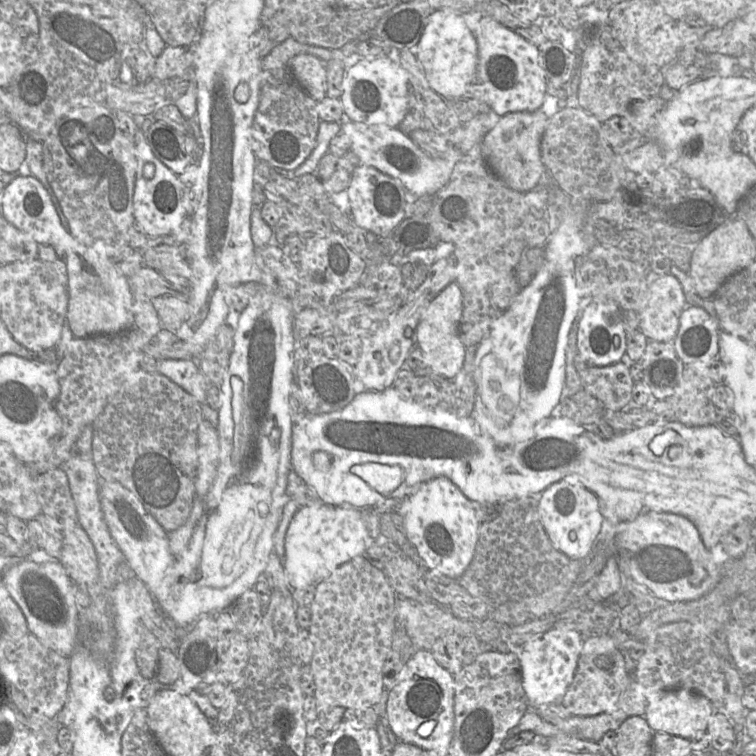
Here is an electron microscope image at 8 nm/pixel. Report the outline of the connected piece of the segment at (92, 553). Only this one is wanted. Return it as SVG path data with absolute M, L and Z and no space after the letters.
M79 524L65 534L58 562L74 583L98 581L99 567L96 551Z

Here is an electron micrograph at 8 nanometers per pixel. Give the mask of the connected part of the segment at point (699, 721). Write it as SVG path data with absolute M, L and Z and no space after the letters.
M688 689L665 690L654 694L653 698L653 702L648 703L644 717L654 732L665 732L684 739L693 739L707 731L708 723L715 713L714 707L705 696Z

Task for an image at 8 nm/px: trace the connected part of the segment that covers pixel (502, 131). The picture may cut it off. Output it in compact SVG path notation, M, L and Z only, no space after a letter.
M542 109L509 113L502 116L482 140L482 149L489 169L515 191L528 192L541 184L541 178L546 172L541 157L541 139L548 119Z

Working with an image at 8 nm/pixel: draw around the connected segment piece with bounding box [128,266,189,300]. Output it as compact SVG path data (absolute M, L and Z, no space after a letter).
M142 266L128 279L135 298L151 300L162 296L174 296L181 300L189 298L189 287L174 285L167 281L159 271L147 266Z

